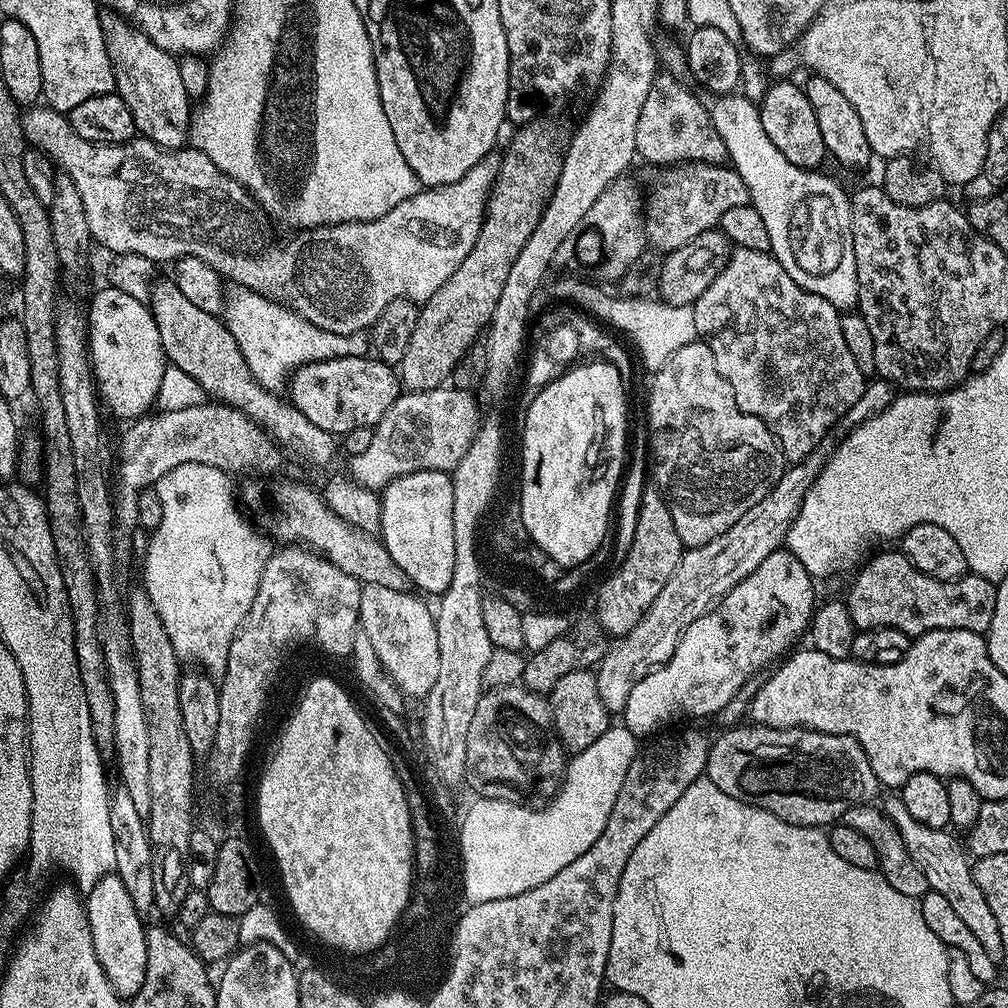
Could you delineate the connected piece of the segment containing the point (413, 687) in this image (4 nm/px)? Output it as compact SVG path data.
M369 584L360 593L360 623L359 627L370 638L370 646L374 646L374 654L378 654L378 662L388 671L388 676L396 683L397 688L405 697L427 697L428 691L438 679L438 630L436 629L436 616L433 609L428 609L419 595L412 596L411 591L399 592L386 590L386 586Z

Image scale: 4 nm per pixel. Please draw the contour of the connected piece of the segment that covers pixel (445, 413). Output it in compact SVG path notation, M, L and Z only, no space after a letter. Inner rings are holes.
M451 386L428 388L424 392L405 391L372 428L370 447L347 461L349 468L347 471L352 479L367 488L382 490L394 478L402 478L406 474L414 474L422 470L451 473L458 466L458 462L461 462L462 456L470 449L471 440L475 438L476 430L482 421L482 413L480 414L480 408L476 405L474 397L472 392L458 390Z

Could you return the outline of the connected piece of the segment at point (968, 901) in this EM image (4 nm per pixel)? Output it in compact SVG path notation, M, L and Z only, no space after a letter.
M899 795L889 796L892 797L882 804L884 813L892 819L898 834L902 834L902 842L906 842L906 850L910 850L910 858L918 862L918 870L926 874L929 889L942 894L942 898L948 899L951 908L961 916L966 926L970 926L974 938L982 942L986 954L990 954L992 960L1003 961L1006 953L1002 950L1002 934L998 931L998 918L994 918L994 910L990 910L990 902L986 902L986 894L982 894L978 882L974 882L972 864L965 845L961 841L959 844L951 836L953 835L951 831L922 826L922 822L918 822L918 818L913 818L910 810L906 810Z

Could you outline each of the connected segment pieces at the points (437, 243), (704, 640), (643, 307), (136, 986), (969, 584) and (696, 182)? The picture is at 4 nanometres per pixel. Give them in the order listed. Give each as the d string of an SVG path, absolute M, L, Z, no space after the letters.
M47 106L29 107L23 113L22 119L24 122L25 141L33 149L43 152L52 161L53 165L64 167L61 168L63 173L78 186L78 194L82 197L82 206L86 209L86 222L90 226L90 234L97 245L105 244L112 251L112 254L122 252L142 254L142 258L150 258L153 262L161 262L160 260L175 262L187 256L190 258L202 258L202 262L206 262L206 266L214 266L216 273L225 281L241 288L249 288L252 292L257 292L266 298L276 300L279 304L284 304L290 311L296 312L302 318L306 318L306 322L310 322L327 332L332 332L338 338L350 336L354 332L362 331L363 333L368 330L378 316L382 314L382 310L386 309L386 306L389 306L390 302L394 302L395 299L412 300L413 303L420 306L423 305L425 300L431 298L438 290L438 286L442 286L442 282L446 282L446 278L450 278L450 274L454 274L454 270L458 270L458 266L462 266L462 258L466 258L466 254L470 254L470 250L474 250L474 242L478 242L478 234L482 230L484 209L488 207L488 198L492 194L496 176L500 172L501 157L496 154L490 154L486 158L482 158L478 162L478 166L474 166L469 172L462 174L462 178L458 178L458 182L450 182L446 186L438 186L437 188L424 188L415 192L410 198L398 202L398 206L382 212L378 218L373 220L349 220L345 224L319 224L317 228L306 228L297 231L292 234L296 236L290 237L285 244L279 244L276 241L275 234L272 233L272 228L274 228L273 221L268 219L263 206L233 176L227 176L220 169L219 164L214 163L210 156L202 154L197 148L191 146L175 150L159 148L154 141L143 138L133 138L125 144L95 144L92 140L82 138L74 131L72 123L68 120L65 113L55 112L53 108Z
M771 552L766 562L754 570L754 574L742 578L742 582L738 582L738 586L725 594L710 611L702 614L702 618L690 622L672 657L662 667L646 674L646 678L642 678L642 682L630 690L630 698L626 698L622 713L623 727L629 728L637 738L648 738L672 726L667 724L675 720L684 720L687 716L715 717L719 714L739 694L741 688L753 679L752 675L759 668L766 667L771 660L779 661L793 647L791 644L803 632L805 635L809 631L812 614L818 604L812 584L814 577L808 573L806 566L802 566L802 562L798 562L798 558L794 558L792 552Z
M652 298L623 299L613 301L613 319L617 323L615 331L620 334L625 332L636 343L636 348L640 351L640 356L649 370L661 368L677 350L682 350L682 346L698 339L691 304L674 306L657 302Z
M106 875L86 894L86 907L94 952L98 954L98 962L102 962L110 986L122 998L136 996L142 990L142 982L146 982L146 924L135 909L130 891L117 875Z
M880 552L872 556L860 568L860 573L852 580L848 588L846 603L850 610L850 618L857 630L862 628L893 628L902 630L910 637L921 636L924 632L934 630L970 630L981 634L987 633L990 622L994 618L994 602L996 601L996 584L991 580L965 574L958 580L939 580L930 578L930 574L922 574L904 557L903 552Z
M688 162L665 172L668 173L653 186L652 193L647 193L644 205L644 239L653 249L665 254L673 252L678 246L686 246L686 242L690 242L690 238L698 238L698 234L713 231L726 210L750 203L746 182L742 182L740 175L731 166Z

